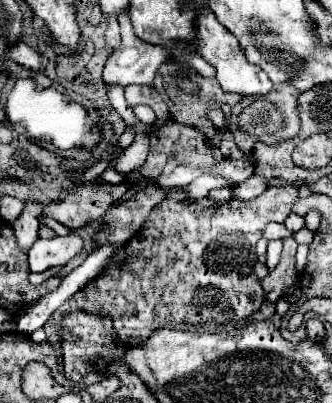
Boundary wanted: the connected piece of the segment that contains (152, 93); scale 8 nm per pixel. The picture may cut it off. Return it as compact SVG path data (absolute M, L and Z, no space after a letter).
M130 84L130 86L124 88L124 96L126 96L128 106L148 104L148 106L152 106L152 110L156 112L158 118L162 118L162 116L168 114L168 106L164 104L162 96L152 86L136 86L136 84Z

